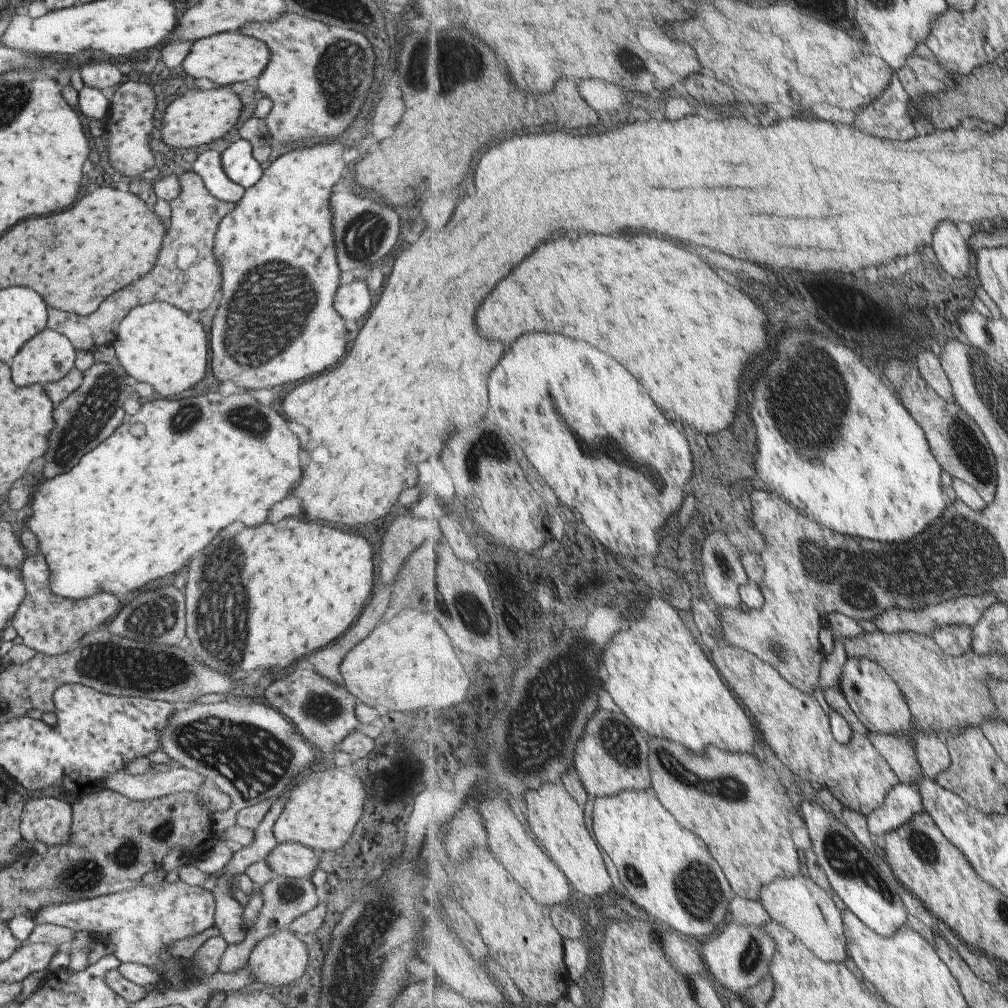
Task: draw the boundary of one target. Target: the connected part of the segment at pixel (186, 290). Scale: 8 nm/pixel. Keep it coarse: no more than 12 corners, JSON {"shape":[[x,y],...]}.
{"shape":[[178,177],[151,270],[88,315],[49,308],[77,351],[111,345],[137,305],[189,313],[219,296],[213,234],[234,204]]}

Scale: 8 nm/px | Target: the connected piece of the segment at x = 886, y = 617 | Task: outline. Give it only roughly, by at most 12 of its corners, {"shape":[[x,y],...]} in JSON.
{"shape":[[996,594],[923,609],[891,608],[873,622],[890,634],[934,637],[943,626],[976,626]]}

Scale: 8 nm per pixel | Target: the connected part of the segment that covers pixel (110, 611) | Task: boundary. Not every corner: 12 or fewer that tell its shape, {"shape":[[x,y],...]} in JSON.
{"shape":[[26,554],[8,625],[22,644],[60,655],[107,624],[117,600],[48,589],[46,560]]}

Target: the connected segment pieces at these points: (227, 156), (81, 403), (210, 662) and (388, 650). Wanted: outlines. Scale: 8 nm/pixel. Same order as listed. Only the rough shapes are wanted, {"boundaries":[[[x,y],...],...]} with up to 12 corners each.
{"boundaries":[[[239,137],[220,151],[223,173],[243,190],[261,178],[251,144]],[[94,362],[57,403],[43,476],[52,479],[125,419],[137,381]],[[231,524],[187,566],[185,636],[223,675],[291,670],[376,583],[355,534]],[[411,607],[341,659],[342,684],[380,711],[467,698],[440,618]]]}

